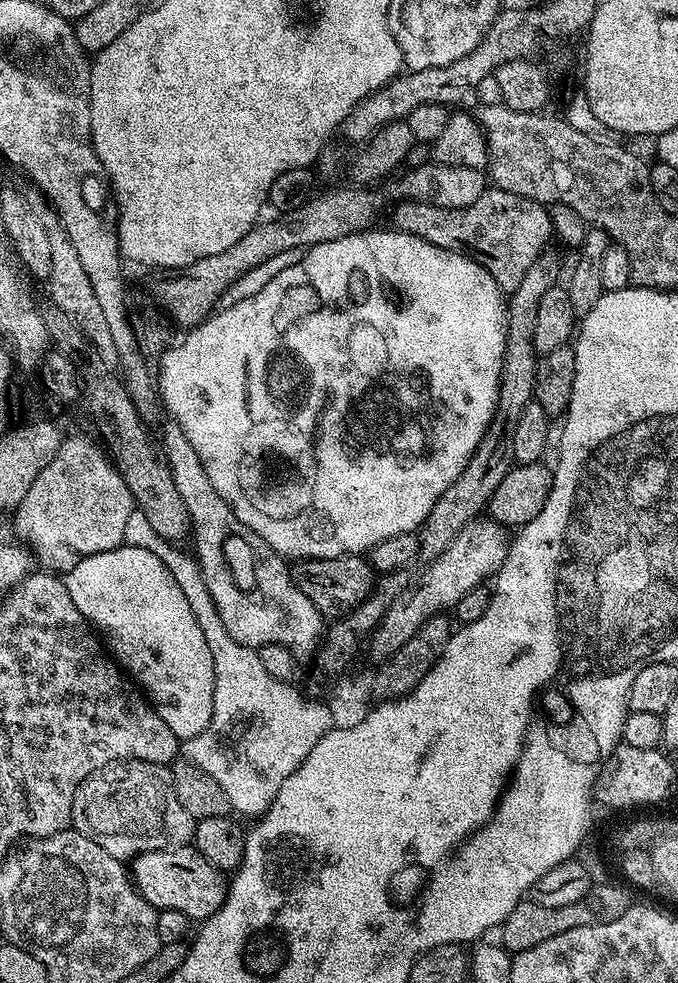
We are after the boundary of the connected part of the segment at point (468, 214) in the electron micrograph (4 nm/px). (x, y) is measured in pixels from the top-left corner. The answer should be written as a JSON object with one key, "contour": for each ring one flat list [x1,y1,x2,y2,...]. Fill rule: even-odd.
{"contour":[[495,186,485,187,482,198,465,208,443,208,407,198,401,201,392,212,391,227,395,231,414,234,414,238,442,246,442,250,468,256,488,271,505,294,518,290,518,282,526,278,526,272,536,265,536,259,544,255,551,245,548,243,554,240,545,205]]}

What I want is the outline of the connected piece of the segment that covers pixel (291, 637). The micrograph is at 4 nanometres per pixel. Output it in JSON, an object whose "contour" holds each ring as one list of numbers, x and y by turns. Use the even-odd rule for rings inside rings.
{"contour":[[165,419,164,429,158,432,160,451,164,453,170,466,170,474,174,474,174,486,178,490,186,510,190,510,192,523,191,543,196,543,194,559,200,566,202,582,206,582,206,590,210,590,210,598,218,606,222,624,232,638,251,648,259,650,268,643,281,644,291,649,296,658,311,657,322,640,326,628,325,617,298,590,292,581,292,574,285,557,270,548,267,542,250,526,246,526,230,510,228,503,214,490,214,482,210,482,206,474,206,466,202,466,202,458,194,446,190,446,190,438,186,438,186,430,178,426,174,419],[228,536,244,544,248,555,253,556,252,580,257,588,243,588,232,573,232,564,224,551,228,548]]}

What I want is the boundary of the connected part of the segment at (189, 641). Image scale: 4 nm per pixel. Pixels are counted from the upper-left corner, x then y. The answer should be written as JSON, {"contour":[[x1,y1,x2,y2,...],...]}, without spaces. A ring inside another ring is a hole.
{"contour":[[121,546,82,558,63,581,84,619,97,629,104,628,107,651,142,686,158,718,182,742,202,734,214,710,214,658,182,586,174,582,162,561,145,548]]}

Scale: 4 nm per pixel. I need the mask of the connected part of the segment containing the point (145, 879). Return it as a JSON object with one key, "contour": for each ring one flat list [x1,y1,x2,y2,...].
{"contour":[[192,846,144,852,131,861,130,875,132,883,136,885,137,892,142,898,146,898,146,902,153,904,157,910,161,908,182,910,182,914,186,914,194,922,209,920,220,909,228,893,229,881,226,879,225,873,214,866,210,866,210,862,206,862,206,858,202,858,202,854]]}

